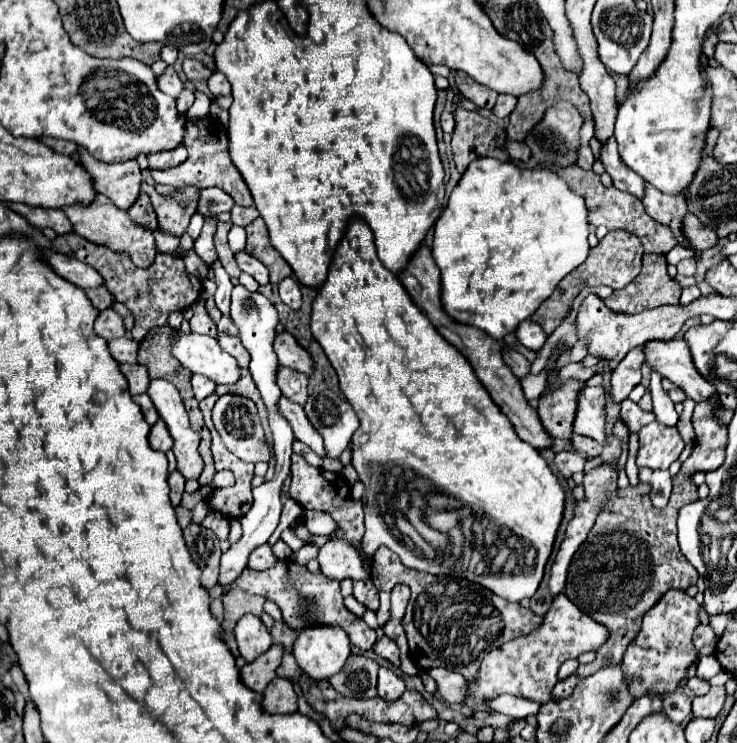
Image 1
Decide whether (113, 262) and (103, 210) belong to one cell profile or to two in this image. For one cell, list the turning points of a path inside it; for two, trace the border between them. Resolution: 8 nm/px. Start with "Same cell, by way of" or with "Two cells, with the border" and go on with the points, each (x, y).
Two cells, with the border (74, 234), (84, 237), (87, 241), (91, 241), (91, 243), (111, 248), (111, 251), (126, 253), (137, 267), (149, 268), (153, 263)

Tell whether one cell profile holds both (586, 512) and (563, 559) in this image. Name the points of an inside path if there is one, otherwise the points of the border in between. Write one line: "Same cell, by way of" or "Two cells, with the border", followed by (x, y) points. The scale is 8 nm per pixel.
Same cell, by way of (580, 537)

